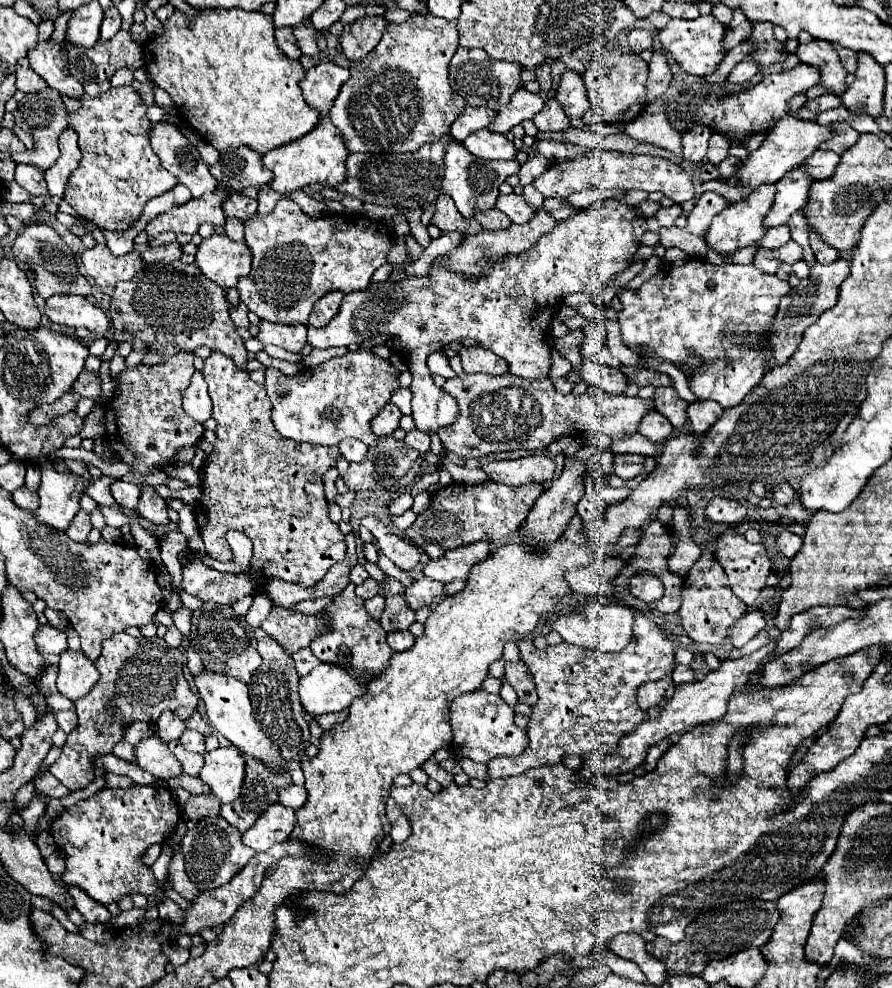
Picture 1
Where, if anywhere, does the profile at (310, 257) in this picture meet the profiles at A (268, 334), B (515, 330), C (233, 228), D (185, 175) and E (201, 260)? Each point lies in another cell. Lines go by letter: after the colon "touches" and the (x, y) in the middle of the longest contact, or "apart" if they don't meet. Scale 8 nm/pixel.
A: touches (283, 323)
B: touches (356, 290)
C: touches (243, 233)
D: apart
E: touches (250, 264)

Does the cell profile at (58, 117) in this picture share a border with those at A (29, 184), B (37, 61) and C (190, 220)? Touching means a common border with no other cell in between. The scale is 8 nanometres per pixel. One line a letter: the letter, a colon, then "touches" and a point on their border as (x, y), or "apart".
A: touches (36, 165)
B: touches (55, 89)
C: apart

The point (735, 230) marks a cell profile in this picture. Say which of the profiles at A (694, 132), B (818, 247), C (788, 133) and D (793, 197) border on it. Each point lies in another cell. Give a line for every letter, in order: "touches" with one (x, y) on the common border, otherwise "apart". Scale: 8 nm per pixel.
A: apart
B: apart
C: touches (764, 183)
D: touches (770, 208)

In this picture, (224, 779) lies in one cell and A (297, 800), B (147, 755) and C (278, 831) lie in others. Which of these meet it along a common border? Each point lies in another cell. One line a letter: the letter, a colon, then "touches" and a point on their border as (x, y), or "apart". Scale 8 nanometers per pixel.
A: apart
B: apart
C: apart

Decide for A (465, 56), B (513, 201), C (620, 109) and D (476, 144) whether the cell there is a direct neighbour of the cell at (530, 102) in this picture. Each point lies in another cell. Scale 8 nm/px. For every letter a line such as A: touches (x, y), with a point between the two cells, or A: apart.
A: touches (509, 99)
B: apart
C: apart
D: touches (494, 131)

